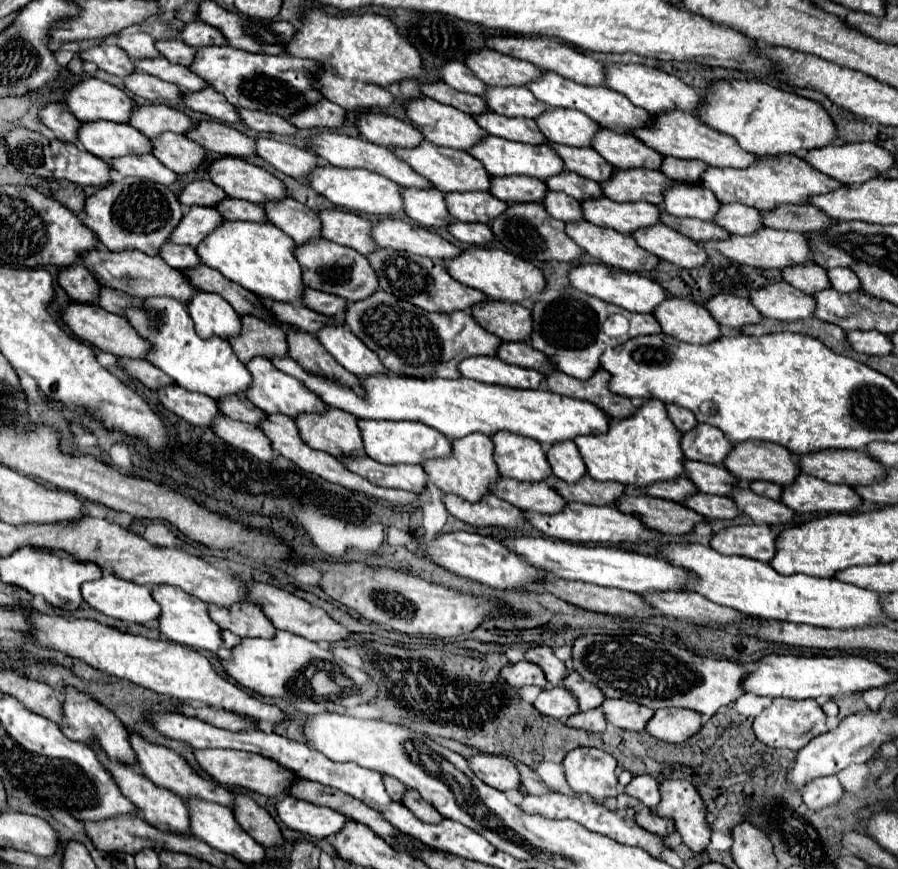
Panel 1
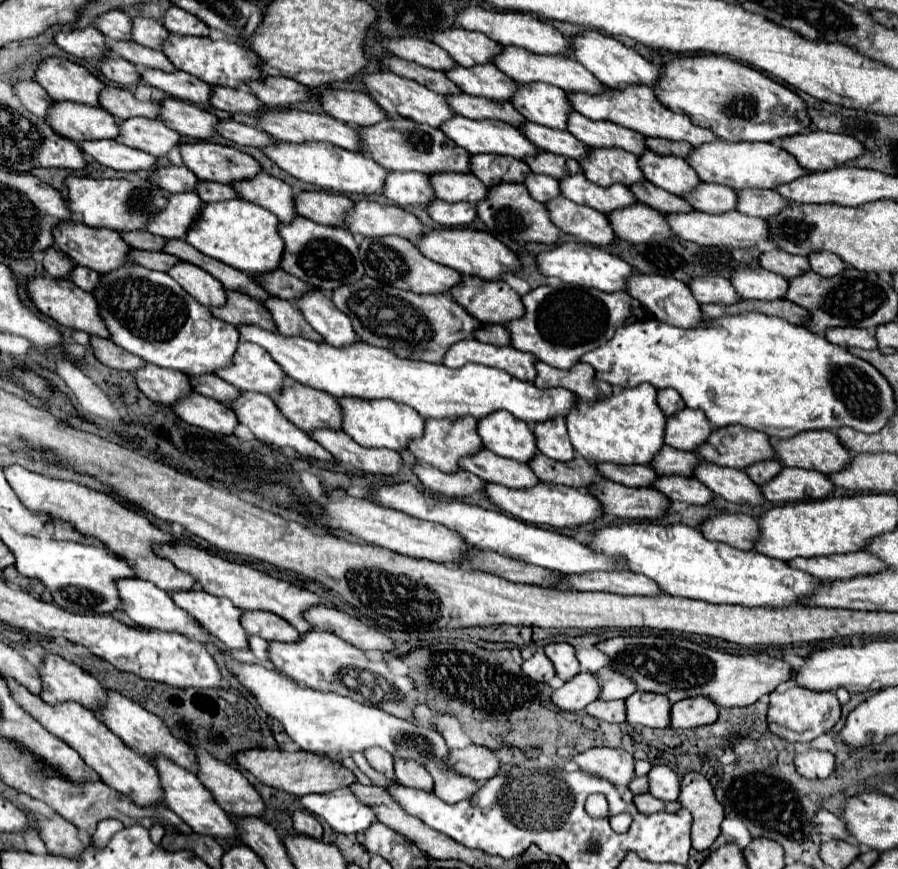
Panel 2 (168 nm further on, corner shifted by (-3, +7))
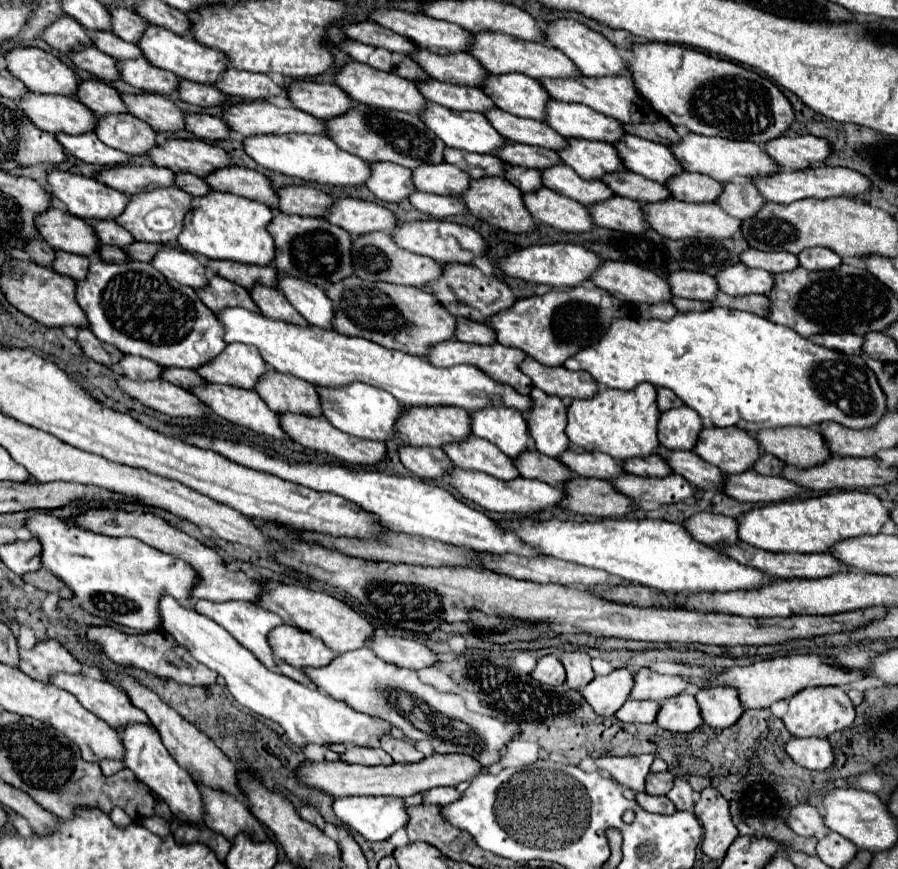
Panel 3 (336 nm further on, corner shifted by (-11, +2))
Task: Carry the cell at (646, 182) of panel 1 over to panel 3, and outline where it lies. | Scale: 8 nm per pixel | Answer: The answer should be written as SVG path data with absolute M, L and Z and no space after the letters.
M567 138L567 146L557 150L563 164L571 166L581 178L601 180L607 172L625 170L615 148L607 142Z

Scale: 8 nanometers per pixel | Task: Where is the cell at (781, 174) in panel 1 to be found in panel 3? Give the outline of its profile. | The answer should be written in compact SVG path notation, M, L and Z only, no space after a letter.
M687 132L677 144L669 144L671 154L675 160L683 166L687 172L699 172L715 178L717 182L727 182L737 176L751 178L751 176L767 176L777 172L775 164L763 156L763 148L753 142L739 142L739 140L727 140L727 138L707 138L699 134Z

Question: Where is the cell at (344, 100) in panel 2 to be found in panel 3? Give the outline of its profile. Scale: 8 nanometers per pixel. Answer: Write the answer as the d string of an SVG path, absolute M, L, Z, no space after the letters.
M295 80L287 90L291 104L319 120L329 120L347 112L353 102L335 84L319 84L311 80Z

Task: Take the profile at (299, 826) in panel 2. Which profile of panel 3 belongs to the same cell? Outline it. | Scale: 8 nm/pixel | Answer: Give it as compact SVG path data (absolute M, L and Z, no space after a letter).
M305 804L301 810L299 810L299 814L301 814L301 818L303 820L309 820L311 824L315 824L317 828L325 828L325 820L321 818L321 814L317 812L317 808L313 808L313 806L309 806L309 804Z

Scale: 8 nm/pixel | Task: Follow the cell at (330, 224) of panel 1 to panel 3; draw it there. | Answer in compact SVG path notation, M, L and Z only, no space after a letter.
M283 186L275 188L279 198L279 212L299 214L299 216L323 216L323 212L333 204L331 196L311 186Z

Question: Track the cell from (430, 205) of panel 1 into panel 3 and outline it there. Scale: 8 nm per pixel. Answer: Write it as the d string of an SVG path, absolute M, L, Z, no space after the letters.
M371 162L371 176L367 178L365 186L379 198L387 202L405 200L415 186L411 184L411 170L393 164L393 162Z

